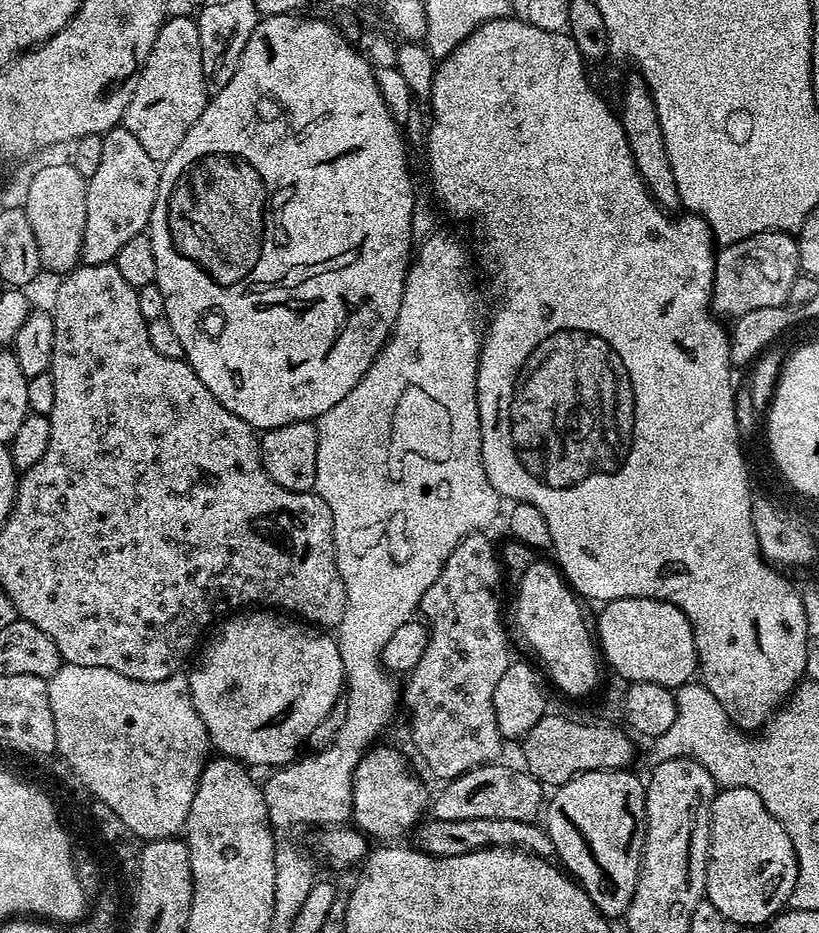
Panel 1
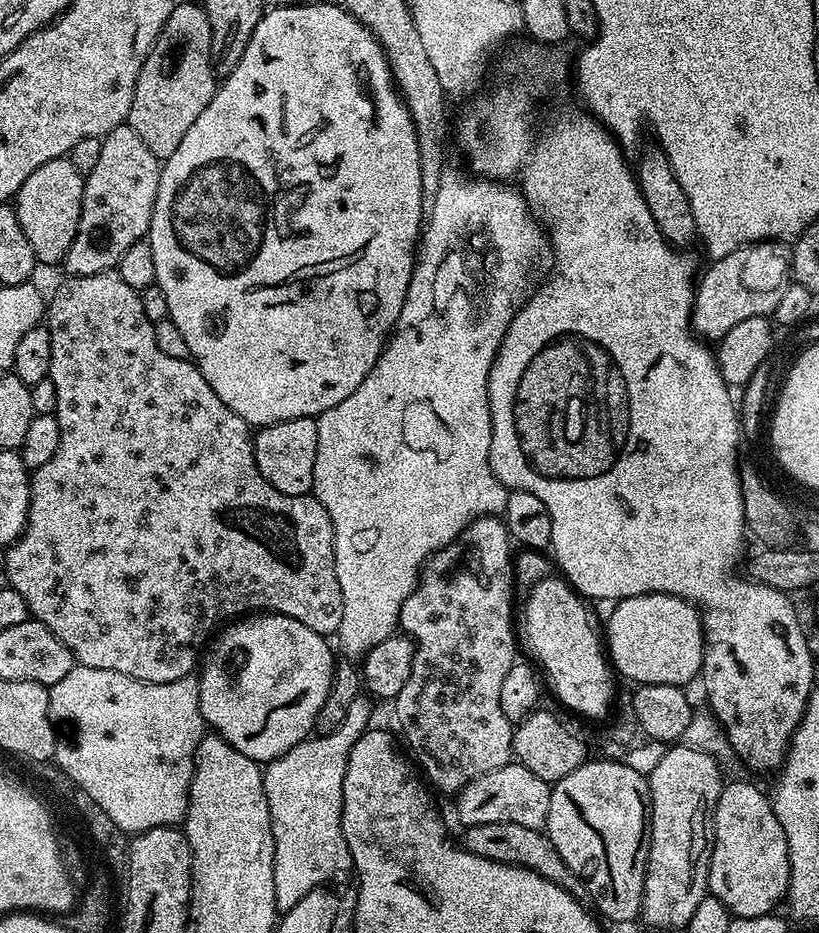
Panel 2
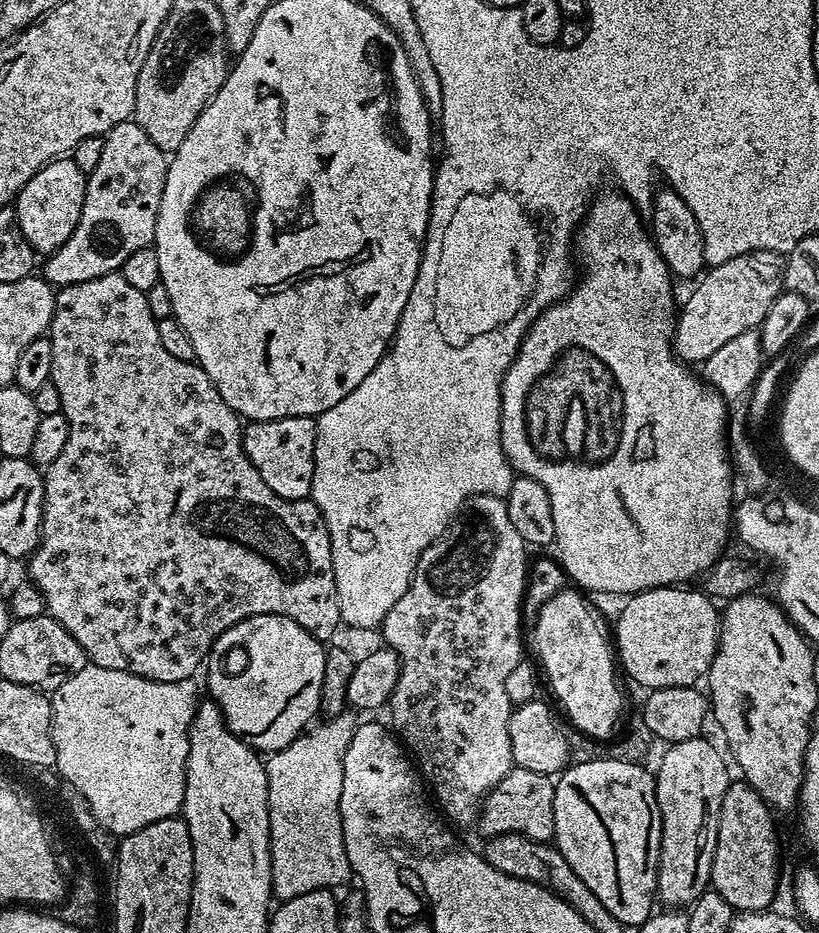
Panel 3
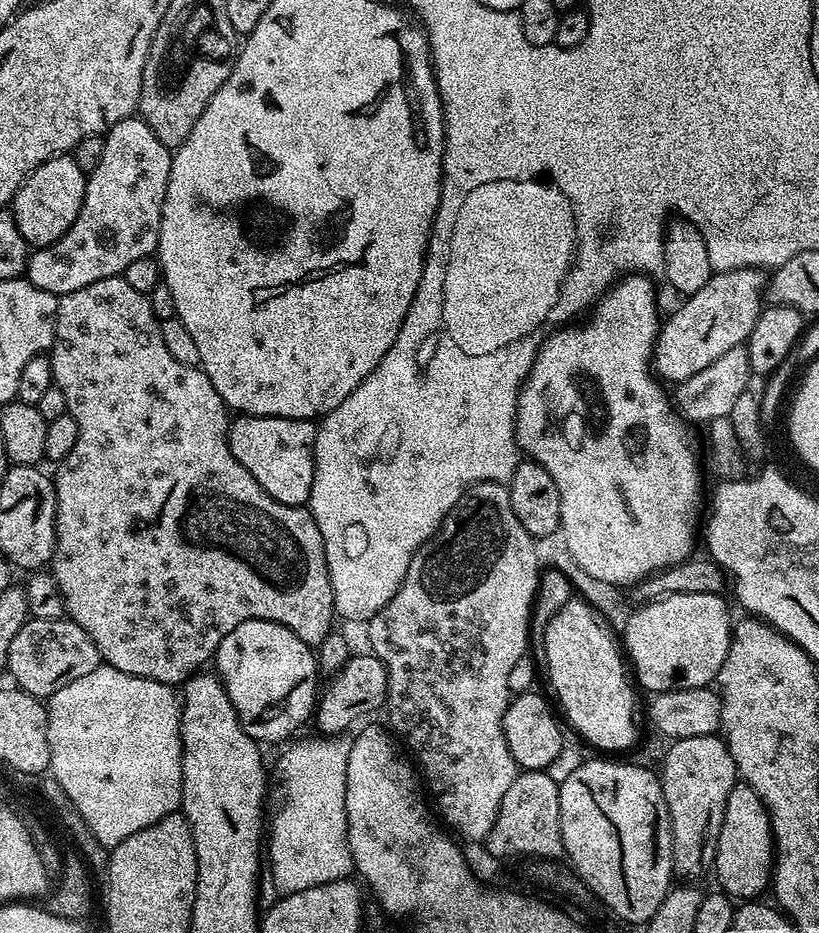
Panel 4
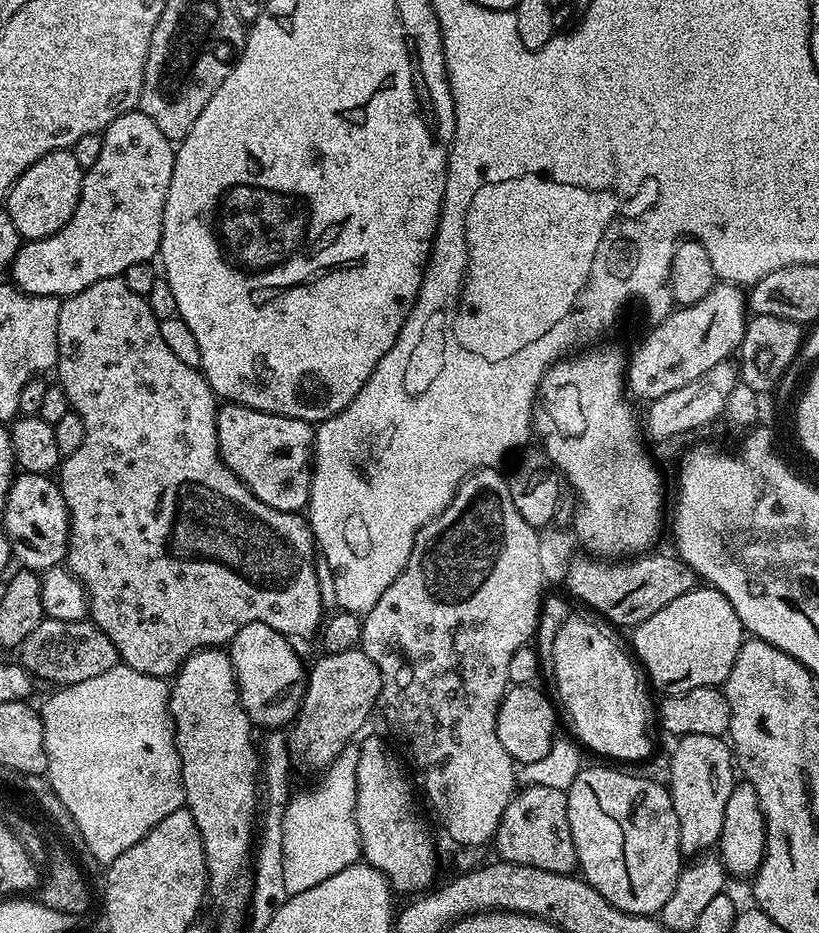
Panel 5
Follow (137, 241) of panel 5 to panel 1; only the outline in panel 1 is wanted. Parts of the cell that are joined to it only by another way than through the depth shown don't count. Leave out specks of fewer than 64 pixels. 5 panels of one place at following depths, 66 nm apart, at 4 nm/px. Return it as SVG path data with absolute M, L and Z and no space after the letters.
M117 126L103 133L102 162L98 162L98 170L86 180L86 230L80 251L83 263L113 263L118 250L147 229L158 194L160 169L161 165L146 154L128 128Z

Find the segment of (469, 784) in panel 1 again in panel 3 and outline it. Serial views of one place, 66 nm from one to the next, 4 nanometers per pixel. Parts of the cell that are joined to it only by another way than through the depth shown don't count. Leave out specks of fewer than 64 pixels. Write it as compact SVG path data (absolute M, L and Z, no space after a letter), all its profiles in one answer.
M513 766L510 774L494 786L480 805L478 825L484 838L502 834L522 834L531 840L551 841L554 837L554 790L555 783L549 777L534 770Z

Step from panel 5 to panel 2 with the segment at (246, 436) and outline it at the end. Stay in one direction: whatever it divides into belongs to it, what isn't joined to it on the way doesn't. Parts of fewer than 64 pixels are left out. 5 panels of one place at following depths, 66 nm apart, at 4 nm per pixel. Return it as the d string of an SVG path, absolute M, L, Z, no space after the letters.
M313 417L263 425L255 433L252 449L262 478L266 478L274 490L291 496L307 496L311 493L314 462L318 458L318 426Z

